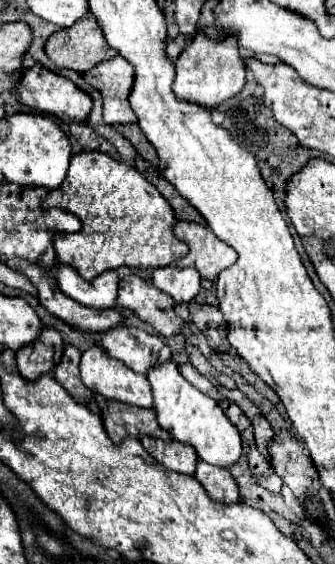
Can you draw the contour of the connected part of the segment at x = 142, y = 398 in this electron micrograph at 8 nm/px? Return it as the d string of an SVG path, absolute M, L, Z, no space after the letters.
M90 347L88 351L82 353L82 361L80 361L80 373L82 373L82 381L84 385L102 395L108 401L116 401L116 403L126 403L126 405L136 405L136 407L152 407L152 391L148 387L148 379L146 375L136 375L130 367L126 367L124 363L108 357L100 347Z

